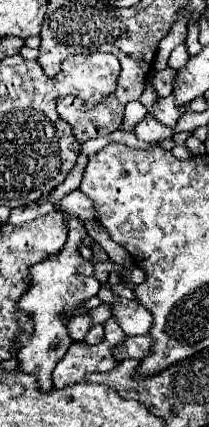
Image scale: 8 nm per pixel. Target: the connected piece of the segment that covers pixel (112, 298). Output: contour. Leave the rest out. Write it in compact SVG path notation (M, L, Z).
M106 283L100 287L98 297L104 303L112 305L112 315L118 319L118 323L120 323L122 331L126 331L126 335L148 335L150 333L152 315L148 313L148 309L142 303L128 301L128 299L114 295Z

